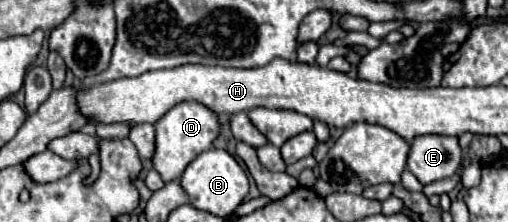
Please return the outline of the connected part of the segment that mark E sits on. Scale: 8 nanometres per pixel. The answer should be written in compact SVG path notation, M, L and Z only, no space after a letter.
M425 134L411 142L407 168L421 184L451 178L457 174L463 162L463 150L453 136Z

